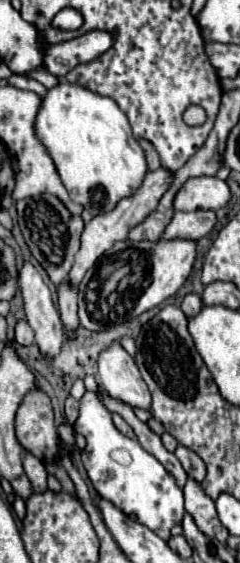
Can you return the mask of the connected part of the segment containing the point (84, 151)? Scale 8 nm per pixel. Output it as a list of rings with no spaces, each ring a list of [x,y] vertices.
[[[63,80],[55,88],[51,88],[43,98],[43,106],[37,114],[35,130],[41,142],[45,144],[45,148],[49,150],[71,200],[81,204],[93,216],[111,212],[119,200],[135,194],[145,180],[147,174],[145,152],[135,140],[125,112],[117,106],[117,102],[113,102],[107,96],[93,94],[91,90],[85,90],[77,84],[69,84]]]

